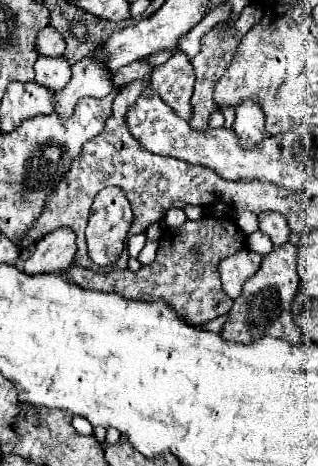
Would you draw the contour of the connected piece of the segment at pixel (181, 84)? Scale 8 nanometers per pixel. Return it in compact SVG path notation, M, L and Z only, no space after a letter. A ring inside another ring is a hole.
M173 54L163 66L153 68L151 88L165 96L165 104L175 108L175 112L187 112L191 118L191 94L195 84L195 72L185 54Z

